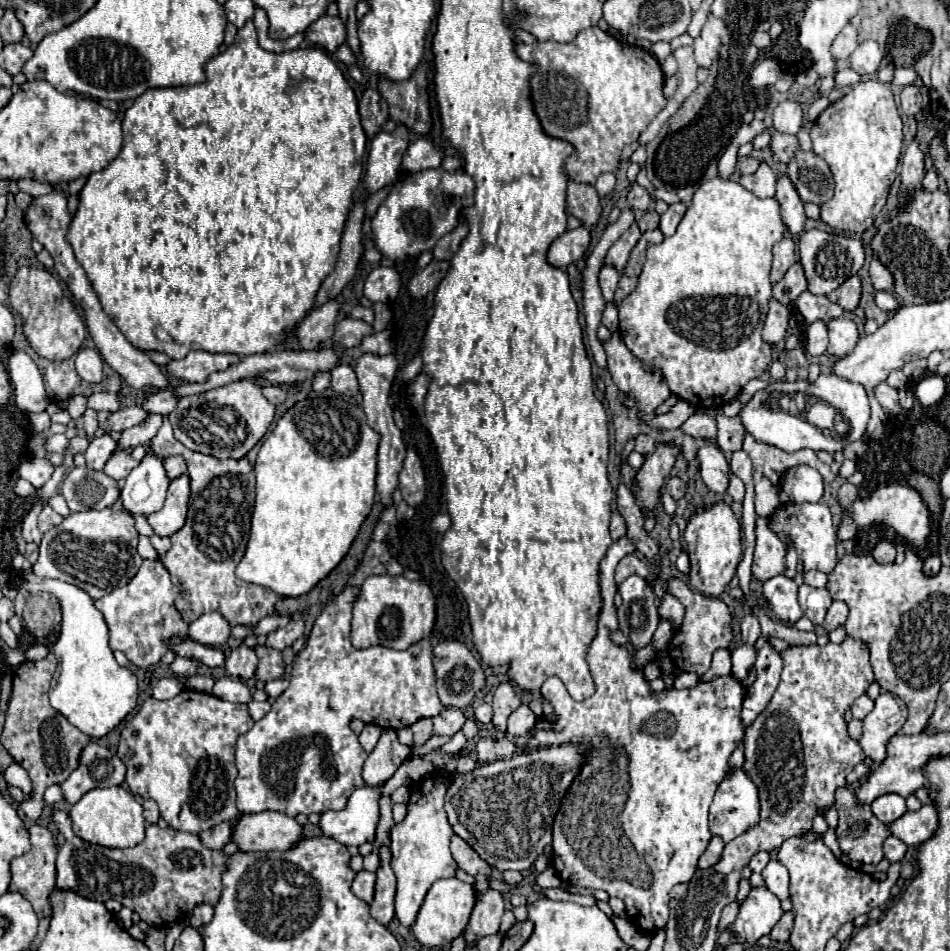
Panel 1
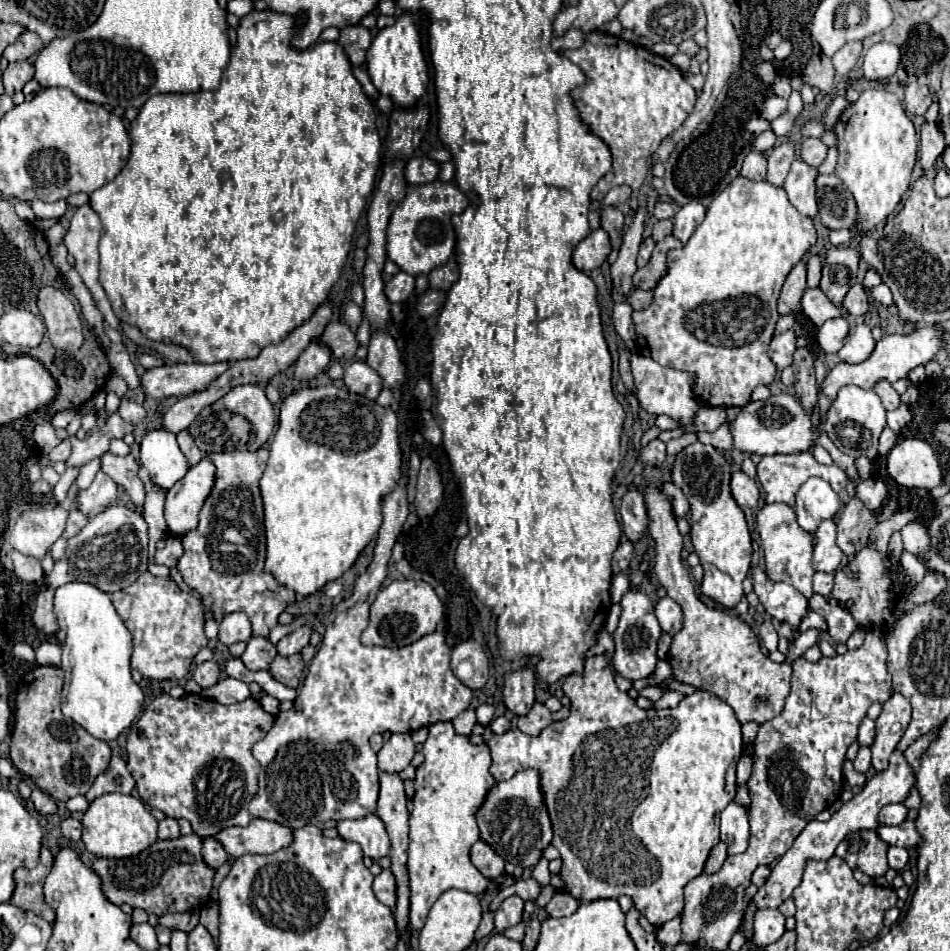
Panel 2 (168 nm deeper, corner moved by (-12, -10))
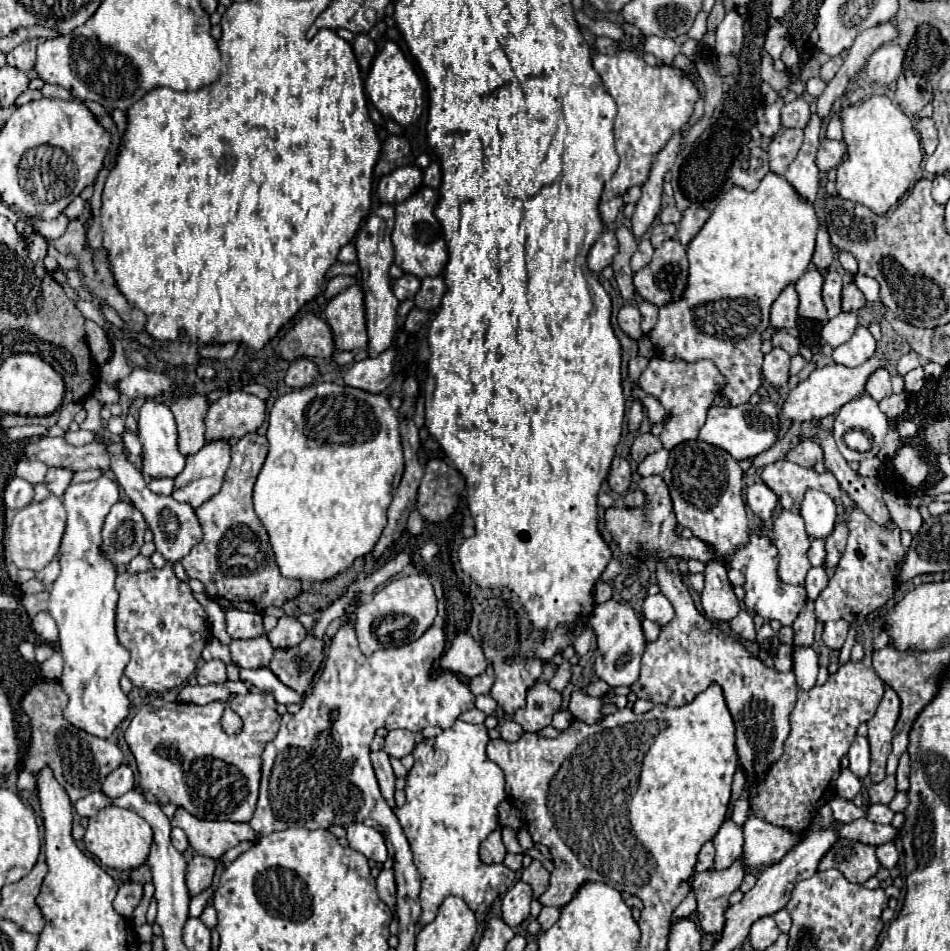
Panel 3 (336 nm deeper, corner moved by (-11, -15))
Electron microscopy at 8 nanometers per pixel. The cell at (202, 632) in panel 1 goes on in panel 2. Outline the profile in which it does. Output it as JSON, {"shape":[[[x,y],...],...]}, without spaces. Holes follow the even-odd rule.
{"shape":[[[232,612],[226,614],[220,624],[218,640],[226,646],[234,642],[246,642],[252,636],[252,624],[244,612]]]}

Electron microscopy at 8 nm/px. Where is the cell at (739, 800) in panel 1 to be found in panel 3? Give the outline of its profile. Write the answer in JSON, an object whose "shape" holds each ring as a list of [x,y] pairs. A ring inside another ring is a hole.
{"shape":[[[725,819],[719,833],[713,837],[713,845],[717,849],[713,869],[729,867],[743,853],[743,829],[733,819]]]}

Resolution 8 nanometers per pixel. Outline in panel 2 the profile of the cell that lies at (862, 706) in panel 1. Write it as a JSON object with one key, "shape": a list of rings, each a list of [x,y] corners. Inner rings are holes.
{"shape":[[[864,718],[858,730],[858,744],[860,746],[872,746],[874,742],[874,720]]]}

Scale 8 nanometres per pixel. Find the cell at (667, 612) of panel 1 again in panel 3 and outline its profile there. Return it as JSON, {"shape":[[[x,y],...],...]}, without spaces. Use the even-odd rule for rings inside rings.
{"shape":[[[657,593],[657,595],[649,595],[645,599],[643,615],[645,615],[645,619],[657,623],[659,627],[665,627],[675,617],[675,611],[673,611],[673,605],[669,603],[669,599],[663,597],[661,593]]]}

